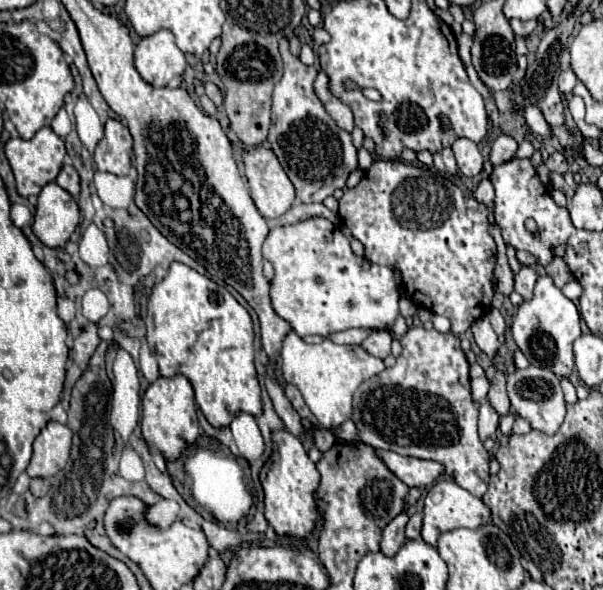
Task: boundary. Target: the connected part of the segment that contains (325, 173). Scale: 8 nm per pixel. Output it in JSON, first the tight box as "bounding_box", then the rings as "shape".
{"bounding_box":[268,39,358,203],"shape":[[[282,39],[280,55],[284,61],[284,75],[272,93],[272,127],[268,133],[268,143],[296,187],[296,197],[302,203],[310,203],[312,193],[324,185],[332,185],[340,177],[348,177],[358,167],[358,151],[352,145],[352,135],[342,131],[334,119],[330,119],[318,95],[314,95],[314,79],[318,71],[304,65],[290,53],[288,39]]]}

